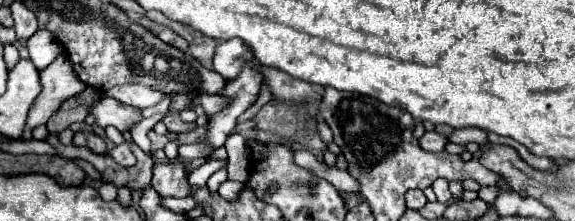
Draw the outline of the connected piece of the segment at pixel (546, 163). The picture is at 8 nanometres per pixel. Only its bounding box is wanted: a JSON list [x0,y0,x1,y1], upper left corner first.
[488,134,558,172]

